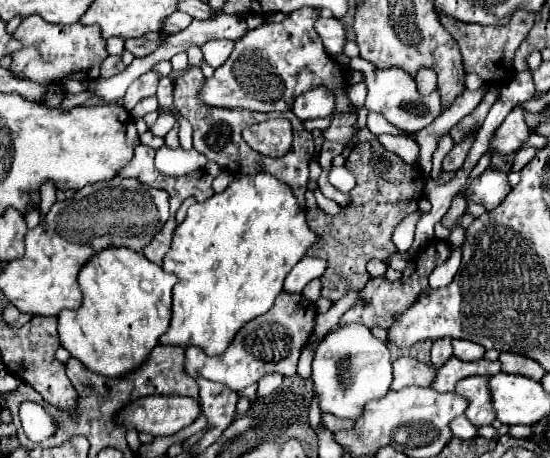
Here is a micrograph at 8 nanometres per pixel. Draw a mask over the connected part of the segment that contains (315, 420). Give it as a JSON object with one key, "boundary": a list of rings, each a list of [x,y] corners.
{"boundary":[[[313,396],[310,408],[309,408],[309,423],[311,428],[317,432],[319,428],[324,427],[324,424],[321,420],[321,411],[319,410],[319,405],[317,402],[317,397]]]}

